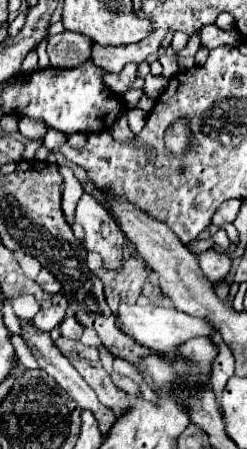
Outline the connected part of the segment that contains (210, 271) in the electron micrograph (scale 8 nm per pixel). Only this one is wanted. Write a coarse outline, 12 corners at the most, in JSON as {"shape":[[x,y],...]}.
{"shape":[[215,249],[201,253],[199,265],[211,283],[227,279],[231,259]]}

